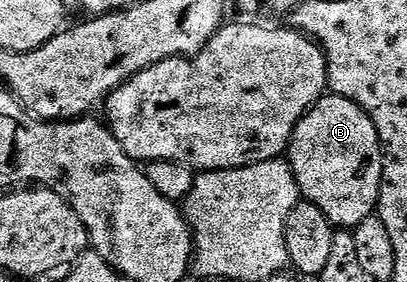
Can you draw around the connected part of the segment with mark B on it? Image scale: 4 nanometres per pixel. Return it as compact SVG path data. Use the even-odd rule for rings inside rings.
M326 95L313 106L312 109L306 113L304 119L297 125L296 132L293 133L293 139L291 142L292 148L288 150L287 160L293 167L293 172L297 174L297 184L302 190L307 192L308 200L312 201L314 205L320 207L323 211L323 215L327 215L327 219L335 227L340 227L342 230L349 231L356 227L359 223L363 223L363 219L374 216L375 210L378 208L381 200L381 186L387 176L387 157L383 152L383 138L379 132L379 127L373 118L361 109L353 101L347 100L346 97L338 97L336 95Z

